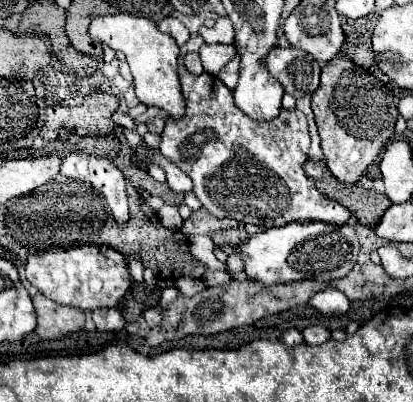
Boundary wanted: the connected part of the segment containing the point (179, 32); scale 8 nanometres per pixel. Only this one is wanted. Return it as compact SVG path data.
M165 17L165 19L161 19L159 29L161 29L163 33L169 33L169 35L177 41L177 45L187 43L189 37L191 37L191 35L189 35L189 29L187 29L177 17Z

